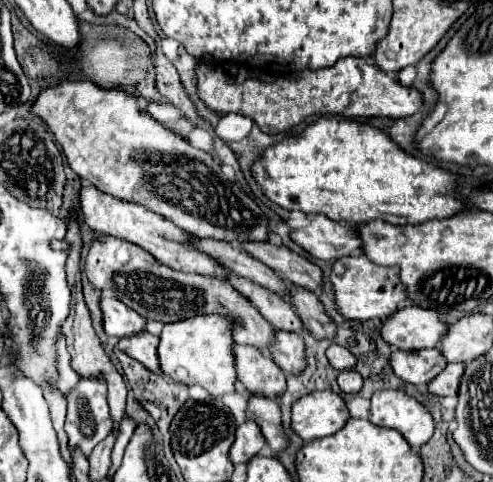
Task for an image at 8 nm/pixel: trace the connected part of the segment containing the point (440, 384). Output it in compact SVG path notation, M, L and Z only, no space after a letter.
M458 362L458 364L448 364L444 368L444 372L440 372L430 384L428 384L428 392L436 394L436 396L456 396L458 394L458 382L464 374L466 364Z

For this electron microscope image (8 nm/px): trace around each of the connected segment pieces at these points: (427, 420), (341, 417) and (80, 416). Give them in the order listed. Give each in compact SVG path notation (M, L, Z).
M378 390L372 396L368 420L402 432L414 452L434 434L434 420L428 408L402 390Z
M332 390L310 392L292 406L292 428L304 442L336 434L348 420L346 402Z
M80 378L78 384L66 394L68 400L68 414L66 414L66 434L70 446L80 446L80 450L88 456L92 448L104 440L104 436L112 430L110 406L106 402L106 382L100 378Z

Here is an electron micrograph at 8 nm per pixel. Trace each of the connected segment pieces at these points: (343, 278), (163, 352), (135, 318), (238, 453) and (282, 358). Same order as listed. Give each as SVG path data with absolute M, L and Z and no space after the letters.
M344 256L334 262L330 280L336 290L336 306L338 310L350 320L372 320L380 318L386 320L394 314L400 306L408 304L406 300L406 286L402 286L398 278L398 268L386 268L370 262L370 258L360 256Z
M200 314L174 324L166 324L160 334L158 358L160 368L166 376L180 384L200 384L214 398L220 398L226 392L234 390L236 384L236 368L234 368L234 324L230 318L222 318L218 314Z
M102 294L100 308L104 312L104 330L108 336L130 338L144 330L146 318L130 310L124 302L114 298L114 294Z
M244 422L236 430L236 440L230 448L230 460L234 464L238 462L248 462L252 456L256 456L266 440L262 438L262 432L258 430L256 422Z
M276 332L272 346L272 360L282 368L284 374L302 374L306 368L306 350L300 334Z

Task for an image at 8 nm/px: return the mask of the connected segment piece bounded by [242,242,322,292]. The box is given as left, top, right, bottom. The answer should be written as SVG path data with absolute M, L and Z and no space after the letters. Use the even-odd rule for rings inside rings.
M242 242L242 248L294 286L302 286L310 292L322 288L322 270L290 248L274 246L270 242Z

